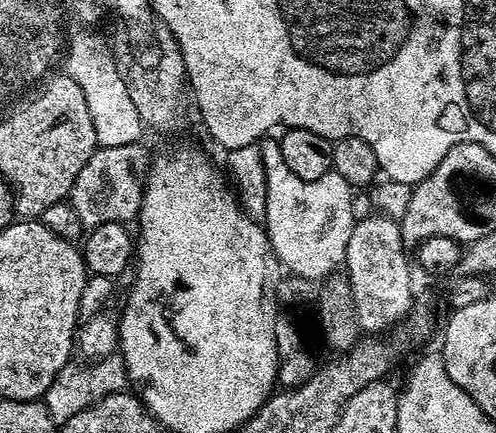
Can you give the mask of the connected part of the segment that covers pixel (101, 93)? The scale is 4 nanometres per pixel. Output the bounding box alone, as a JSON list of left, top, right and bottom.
[65,33,145,146]

